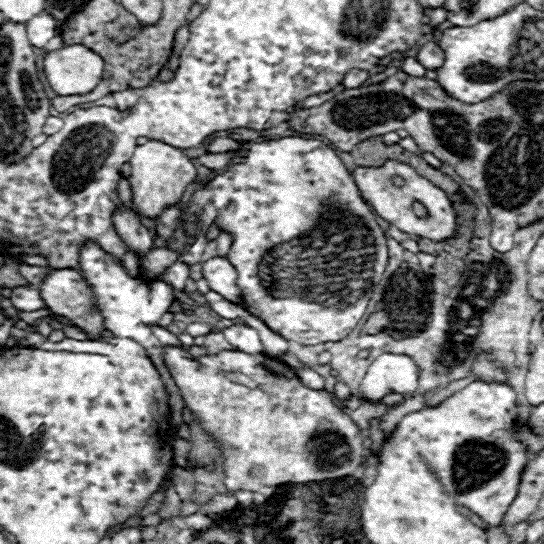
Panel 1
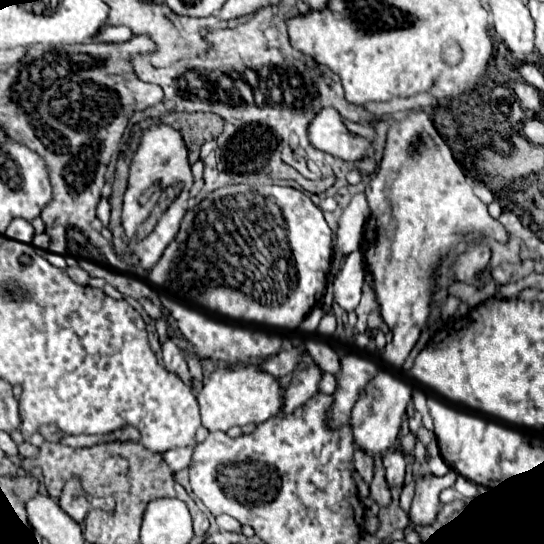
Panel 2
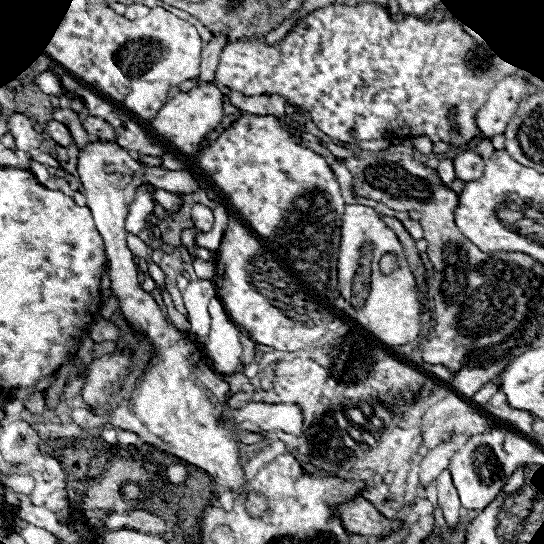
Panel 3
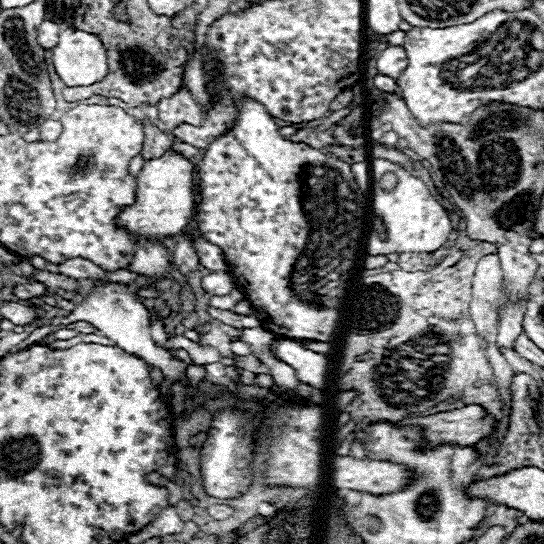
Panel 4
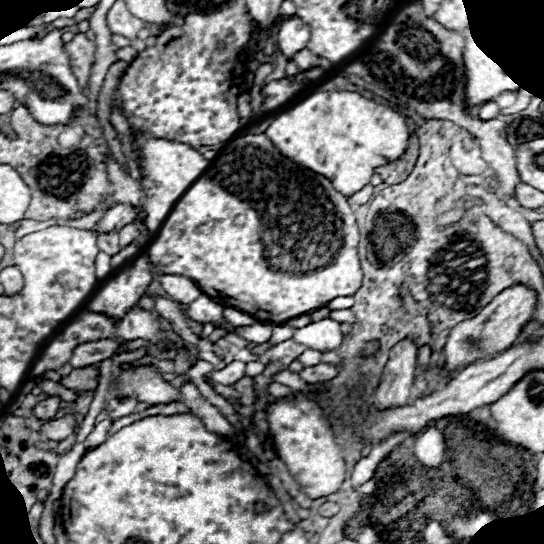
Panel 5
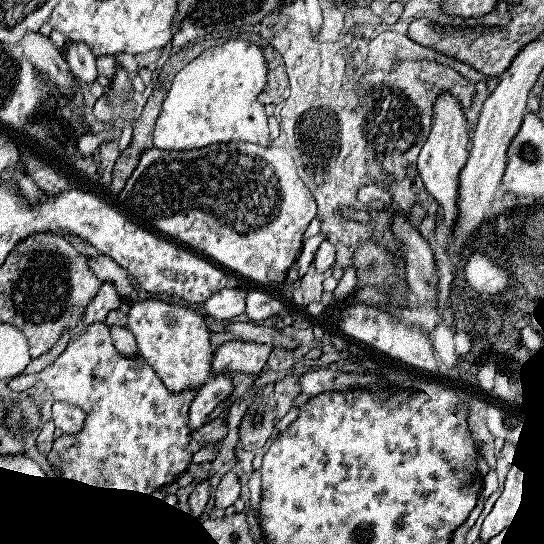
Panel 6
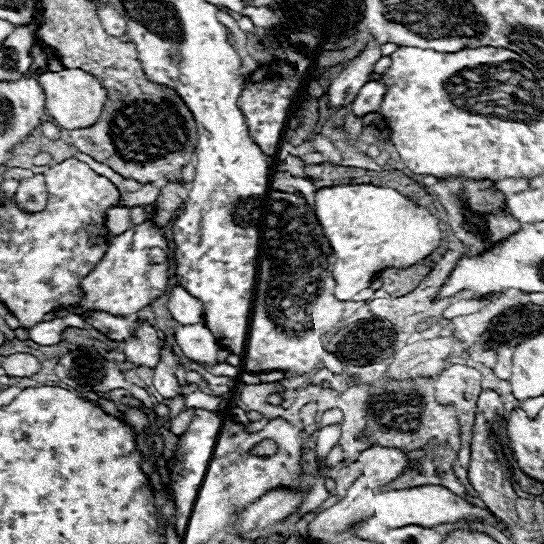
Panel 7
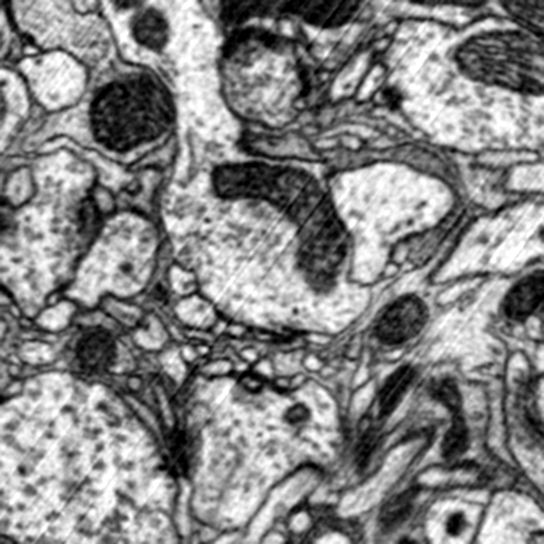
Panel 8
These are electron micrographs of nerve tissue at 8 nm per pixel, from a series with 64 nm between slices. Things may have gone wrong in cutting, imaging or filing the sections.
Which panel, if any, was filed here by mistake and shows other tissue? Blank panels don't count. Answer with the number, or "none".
none

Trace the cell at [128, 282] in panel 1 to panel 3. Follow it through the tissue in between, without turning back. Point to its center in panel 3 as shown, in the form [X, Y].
[142, 207]

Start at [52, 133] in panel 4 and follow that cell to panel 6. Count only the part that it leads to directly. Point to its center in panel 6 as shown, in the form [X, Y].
[69, 418]

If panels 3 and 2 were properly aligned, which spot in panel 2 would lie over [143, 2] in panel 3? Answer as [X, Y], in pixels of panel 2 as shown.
[226, 528]

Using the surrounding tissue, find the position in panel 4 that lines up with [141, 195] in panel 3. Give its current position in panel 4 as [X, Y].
[147, 300]

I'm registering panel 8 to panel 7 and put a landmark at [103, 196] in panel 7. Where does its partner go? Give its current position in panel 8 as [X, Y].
[91, 174]

